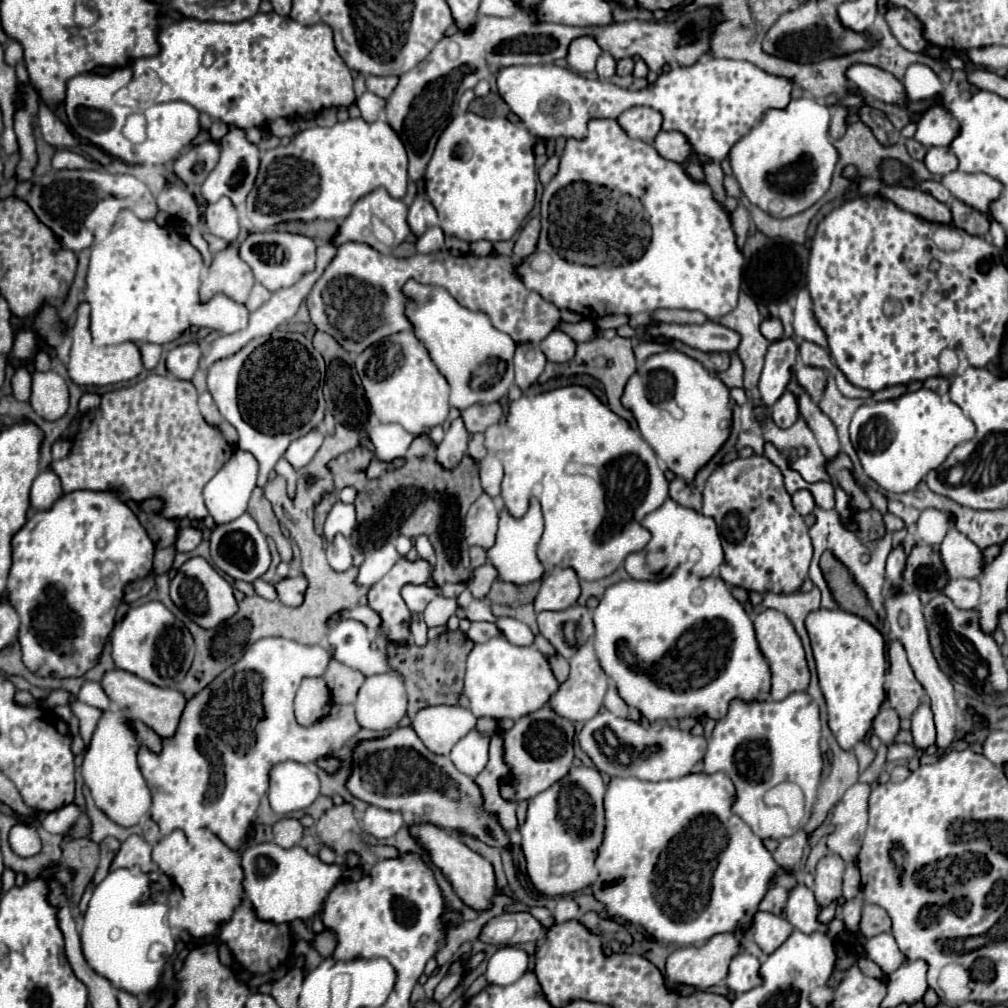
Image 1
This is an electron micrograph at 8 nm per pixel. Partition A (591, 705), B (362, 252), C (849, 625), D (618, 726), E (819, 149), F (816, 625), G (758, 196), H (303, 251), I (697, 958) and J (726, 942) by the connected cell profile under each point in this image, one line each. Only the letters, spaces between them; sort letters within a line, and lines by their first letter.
A
B
C F
D
E G
H
I J

